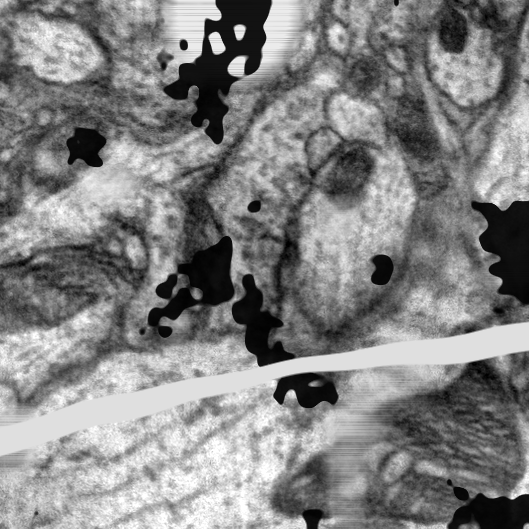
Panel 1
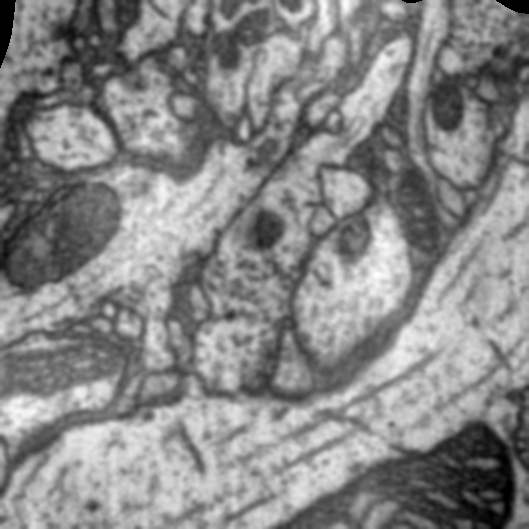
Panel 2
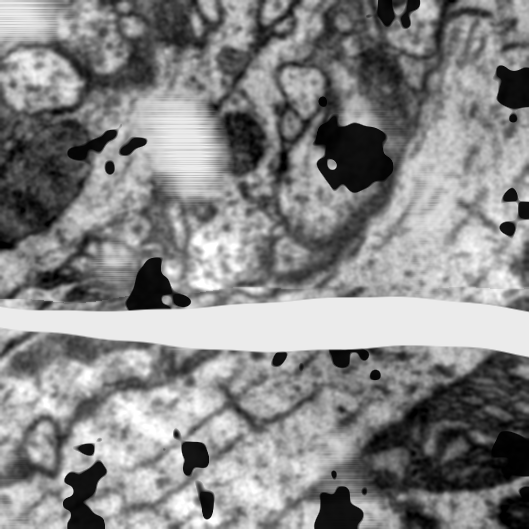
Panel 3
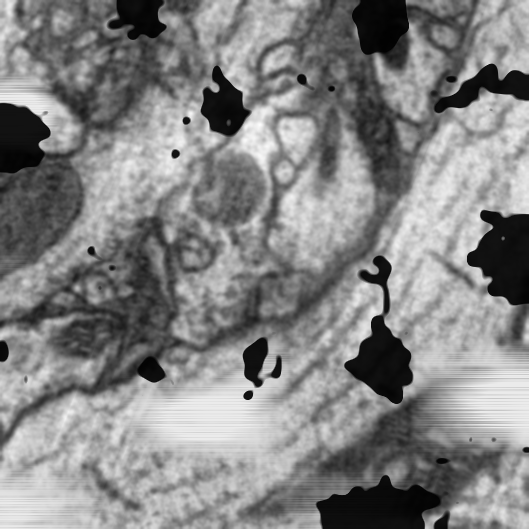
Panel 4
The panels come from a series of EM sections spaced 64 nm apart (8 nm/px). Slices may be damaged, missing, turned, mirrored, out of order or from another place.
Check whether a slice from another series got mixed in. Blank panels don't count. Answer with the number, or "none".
none

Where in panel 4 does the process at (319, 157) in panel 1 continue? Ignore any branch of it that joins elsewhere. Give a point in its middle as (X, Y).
(285, 171)

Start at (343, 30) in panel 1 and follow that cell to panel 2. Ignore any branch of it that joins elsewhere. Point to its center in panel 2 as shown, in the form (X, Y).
(332, 123)

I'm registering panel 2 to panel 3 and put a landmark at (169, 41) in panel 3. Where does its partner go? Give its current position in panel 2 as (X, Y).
(214, 124)

